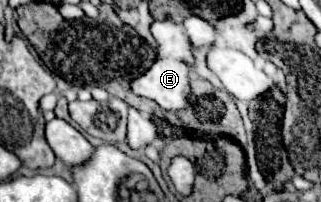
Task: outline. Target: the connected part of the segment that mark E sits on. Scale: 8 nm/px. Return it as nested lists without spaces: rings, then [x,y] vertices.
[[[166,17],[164,21],[154,21],[150,25],[150,33],[156,43],[156,61],[146,73],[130,79],[130,89],[140,97],[156,101],[166,111],[182,111],[190,107],[190,95],[194,95],[190,87],[190,79],[194,71],[194,55],[188,35],[170,17]]]

